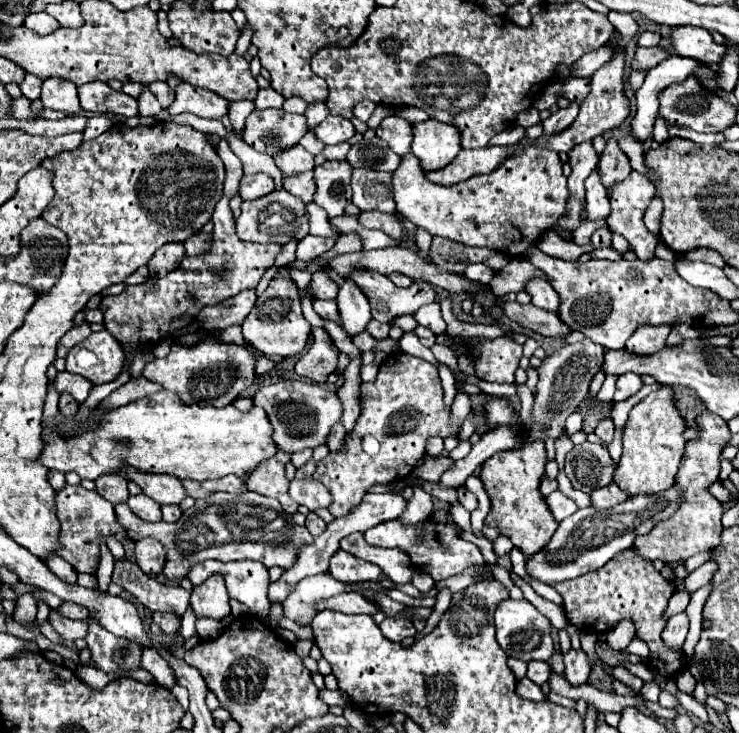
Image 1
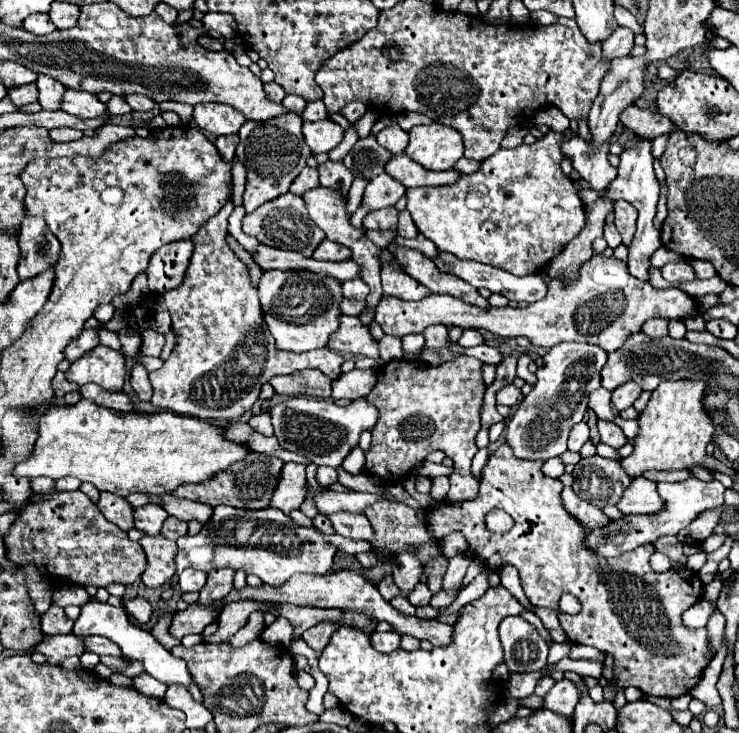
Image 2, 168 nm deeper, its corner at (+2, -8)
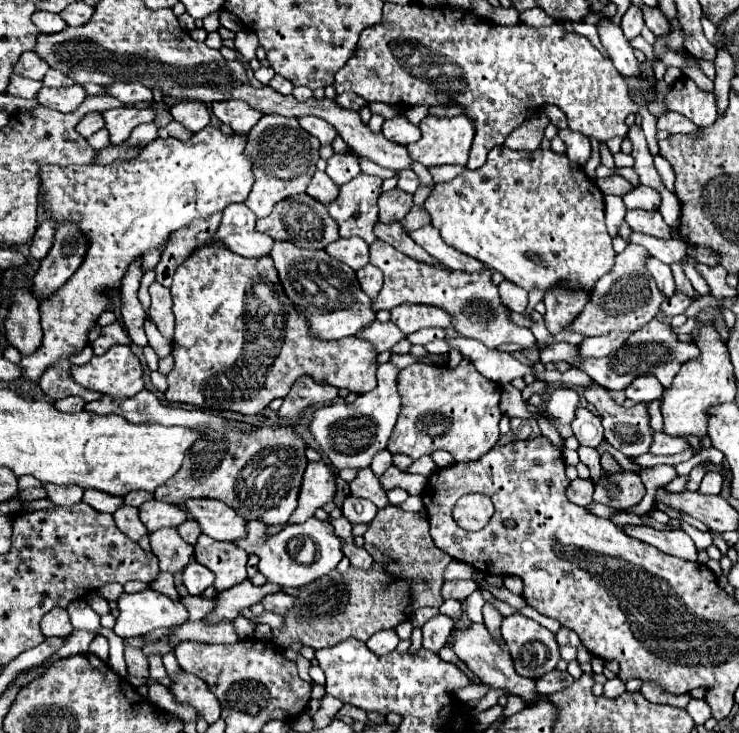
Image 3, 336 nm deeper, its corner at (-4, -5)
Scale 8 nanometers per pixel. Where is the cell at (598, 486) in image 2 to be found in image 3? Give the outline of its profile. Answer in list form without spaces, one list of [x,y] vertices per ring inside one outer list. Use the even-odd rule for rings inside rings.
[[[625,471],[625,473],[615,473],[613,477],[603,473],[601,481],[595,485],[593,501],[625,511],[637,505],[643,499],[643,495],[645,495],[645,485],[637,473]]]

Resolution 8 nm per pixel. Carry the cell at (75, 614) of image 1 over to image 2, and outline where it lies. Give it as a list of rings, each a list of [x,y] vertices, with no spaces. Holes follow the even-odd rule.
[[[51,606],[43,618],[41,618],[41,630],[49,636],[55,636],[55,634],[71,634],[73,632],[73,624],[75,620],[71,620],[63,608],[59,606]]]

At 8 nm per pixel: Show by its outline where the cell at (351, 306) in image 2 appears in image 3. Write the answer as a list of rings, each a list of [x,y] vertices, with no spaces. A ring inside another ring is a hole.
[[[375,239],[369,245],[371,251],[371,263],[379,269],[383,269],[385,285],[379,293],[379,297],[373,301],[373,309],[393,309],[403,303],[415,303],[415,305],[433,305],[443,311],[447,311],[453,319],[453,329],[463,335],[477,339],[485,343],[487,347],[499,347],[503,343],[521,343],[525,347],[533,347],[533,333],[527,327],[519,327],[511,323],[509,309],[503,305],[499,297],[497,285],[491,281],[491,269],[485,267],[477,273],[467,271],[453,271],[447,267],[433,267],[425,265],[421,261],[413,261],[411,257],[399,253],[393,245]]]

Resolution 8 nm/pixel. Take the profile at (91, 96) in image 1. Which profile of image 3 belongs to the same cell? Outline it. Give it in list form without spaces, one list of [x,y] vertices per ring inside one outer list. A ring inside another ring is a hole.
[[[81,85],[59,87],[59,89],[41,87],[35,99],[43,107],[49,107],[49,109],[55,109],[55,111],[61,111],[61,113],[69,113],[69,111],[75,111],[83,103],[85,95],[87,93]]]

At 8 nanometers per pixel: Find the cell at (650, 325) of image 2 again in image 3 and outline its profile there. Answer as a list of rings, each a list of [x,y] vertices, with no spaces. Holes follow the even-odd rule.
[[[677,291],[671,299],[663,301],[661,311],[663,311],[663,315],[665,315],[665,317],[673,317],[673,315],[683,313],[691,303],[693,303],[693,299],[691,299],[689,295],[685,295],[685,293],[679,293],[679,291]]]

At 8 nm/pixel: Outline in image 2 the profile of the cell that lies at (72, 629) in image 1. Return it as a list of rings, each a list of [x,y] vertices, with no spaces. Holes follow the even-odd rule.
[[[79,636],[79,638],[83,640],[83,646],[87,652],[119,656],[119,648],[115,648],[115,644],[111,644],[111,640],[103,638],[103,636]]]

